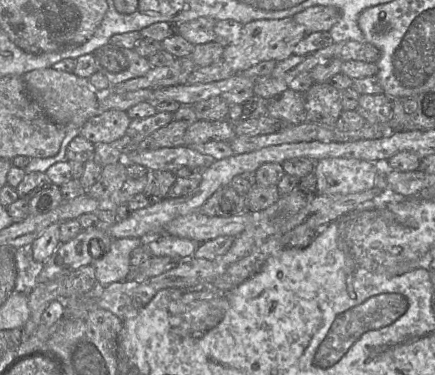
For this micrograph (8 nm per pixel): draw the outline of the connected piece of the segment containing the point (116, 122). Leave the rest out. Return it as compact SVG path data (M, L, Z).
M127 111L99 112L80 128L80 134L93 144L110 143L126 135L131 121Z

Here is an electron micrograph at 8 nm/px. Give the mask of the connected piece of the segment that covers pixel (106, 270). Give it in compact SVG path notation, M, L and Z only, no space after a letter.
M119 238L102 258L95 259L91 264L95 268L98 287L105 288L112 283L125 281L132 269L131 253L142 244L142 238Z

